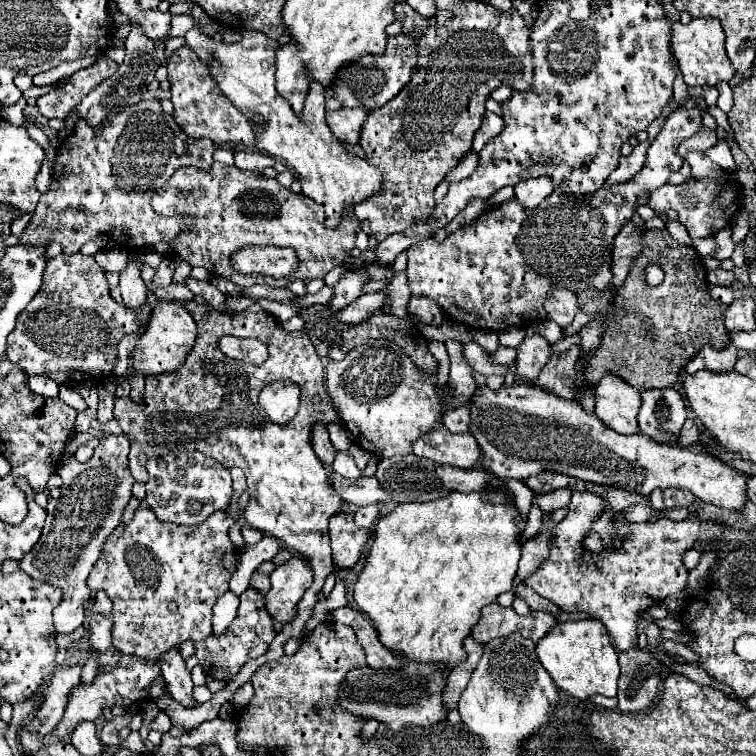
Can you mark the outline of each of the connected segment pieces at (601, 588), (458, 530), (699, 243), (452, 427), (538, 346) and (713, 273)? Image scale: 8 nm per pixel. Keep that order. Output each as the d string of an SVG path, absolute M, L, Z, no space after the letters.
M588 490L574 492L568 506L568 516L554 526L550 558L526 584L554 602L562 612L568 612L568 598L582 598L582 612L596 616L606 626L618 652L628 652L636 648L636 630L642 614L658 602L664 602L670 594L686 592L688 570L682 556L696 544L696 538L684 530L684 522L662 518L642 524L626 522L626 526L632 526L632 536L620 550L602 548L602 552L590 552L582 540L606 512L606 498Z
M488 486L484 492L472 492L472 494L462 494L462 492L450 492L446 498L434 500L434 502L420 502L420 504L400 504L396 506L390 514L382 516L374 528L376 538L374 544L370 548L370 554L366 558L366 566L362 570L362 574L358 576L358 582L354 586L354 600L358 604L358 608L362 612L366 612L370 616L370 620L374 622L374 626L378 628L380 634L380 642L392 650L392 652L402 652L406 654L406 658L410 660L418 660L418 662L442 662L450 668L454 668L454 664L466 660L466 652L462 648L462 640L470 634L470 630L478 624L482 608L488 604L494 604L496 598L502 592L512 590L512 580L518 572L518 560L520 560L520 552L522 552L522 544L520 544L520 530L518 530L518 522L524 522L524 518L520 516L520 510L516 508L516 504L504 502L504 504L492 504L488 502L492 496L492 488Z
M706 236L706 238L698 238L692 242L692 248L700 254L700 256L712 256L716 252L716 242L714 236Z
M460 406L460 408L446 412L442 424L454 434L468 432L470 430L470 410L468 410L468 406Z
M530 334L518 344L516 352L518 352L518 374L528 382L532 382L534 378L538 378L538 372L542 370L546 360L550 360L552 346L544 336Z
M716 268L708 272L708 282L710 284L720 284L720 286L730 286L734 280L734 272L732 270L724 270L724 268Z

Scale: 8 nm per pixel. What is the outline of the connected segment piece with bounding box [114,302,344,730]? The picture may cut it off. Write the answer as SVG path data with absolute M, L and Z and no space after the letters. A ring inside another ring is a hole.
M184 302L186 310L192 314L192 318L198 324L198 338L194 348L190 350L190 354L186 356L184 364L176 370L176 372L166 372L166 374L156 374L156 376L146 376L146 390L144 390L144 398L142 402L136 402L132 398L116 398L116 406L114 406L114 416L120 422L124 434L130 438L132 442L132 450L130 450L130 472L134 476L136 482L142 482L146 476L146 462L152 456L162 456L166 452L180 452L180 450L198 450L214 460L218 460L224 468L232 468L238 466L242 468L246 482L248 482L248 492L250 492L250 502L244 508L244 518L246 522L262 532L268 532L270 536L282 540L282 544L286 544L288 548L304 554L310 558L312 562L312 570L314 570L314 580L312 587L308 588L300 602L296 607L296 616L294 620L290 620L288 624L282 626L282 630L276 634L276 638L272 640L270 648L266 650L264 656L260 656L258 660L252 660L250 664L246 664L238 676L234 676L224 690L216 692L212 696L210 702L206 704L198 704L194 708L184 708L182 704L174 704L174 700L168 696L168 692L164 690L162 684L154 684L152 688L152 698L158 704L160 710L168 712L172 718L174 726L182 726L182 728L196 728L206 720L212 720L218 716L218 710L222 704L230 702L234 692L246 684L250 680L250 676L264 664L270 660L278 660L284 654L284 644L290 638L304 638L304 626L308 622L308 618L312 616L312 610L318 601L317 593L320 593L324 586L324 578L334 570L334 562L332 562L332 550L330 550L330 538L328 538L328 520L338 514L344 506L342 498L334 492L334 488L328 484L328 476L326 476L326 468L324 464L318 460L318 456L312 450L312 442L310 442L310 434L312 434L312 424L316 424L316 410L312 406L312 398L314 394L322 394L324 392L324 368L322 368L322 360L316 354L316 348L310 340L310 336L306 334L306 330L300 332L286 332L280 324L280 320L276 320L272 314L268 314L260 304L252 304L248 310L240 312L240 314L224 314L218 312L216 308L210 306L200 306L196 302ZM224 334L232 334L232 336L246 336L246 338L258 338L260 342L264 342L270 350L270 356L266 358L264 364L254 366L248 362L240 362L240 360L232 360L228 356L224 356L218 350L218 338ZM276 380L292 380L298 383L301 388L301 403L298 409L298 414L294 416L294 420L290 420L288 424L274 424L266 418L266 414L258 408L258 394L260 390Z

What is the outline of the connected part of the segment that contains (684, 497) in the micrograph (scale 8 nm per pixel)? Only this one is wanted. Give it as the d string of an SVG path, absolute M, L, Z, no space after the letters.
M676 488L664 490L666 508L688 508L692 502L694 502L694 496L686 490L676 490Z

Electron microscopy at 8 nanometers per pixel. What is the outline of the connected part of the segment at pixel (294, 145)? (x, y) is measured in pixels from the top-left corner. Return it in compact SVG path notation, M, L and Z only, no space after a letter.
M194 26L190 32L186 32L184 38L186 38L186 44L190 48L194 48L198 58L210 68L210 76L216 80L218 88L236 104L238 110L242 110L246 116L250 116L250 122L252 122L254 130L258 132L256 148L260 152L266 152L266 154L274 156L274 158L284 158L292 166L296 176L304 182L302 194L310 196L312 200L316 200L318 204L324 206L326 228L338 226L338 220L342 218L342 212L348 206L364 202L366 198L374 196L380 190L382 174L378 172L378 168L370 166L366 160L362 160L362 158L358 158L354 154L344 152L342 142L330 132L330 128L328 128L328 124L324 120L324 86L322 84L318 84L318 82L310 84L302 114L296 114L290 108L290 102L278 94L278 90L276 90L276 50L280 48L278 40L268 38L264 32L250 30L250 32L246 32L246 38L242 38L240 42L226 44L226 42L216 42L214 38L206 36L202 32L202 28L198 28L198 26Z

